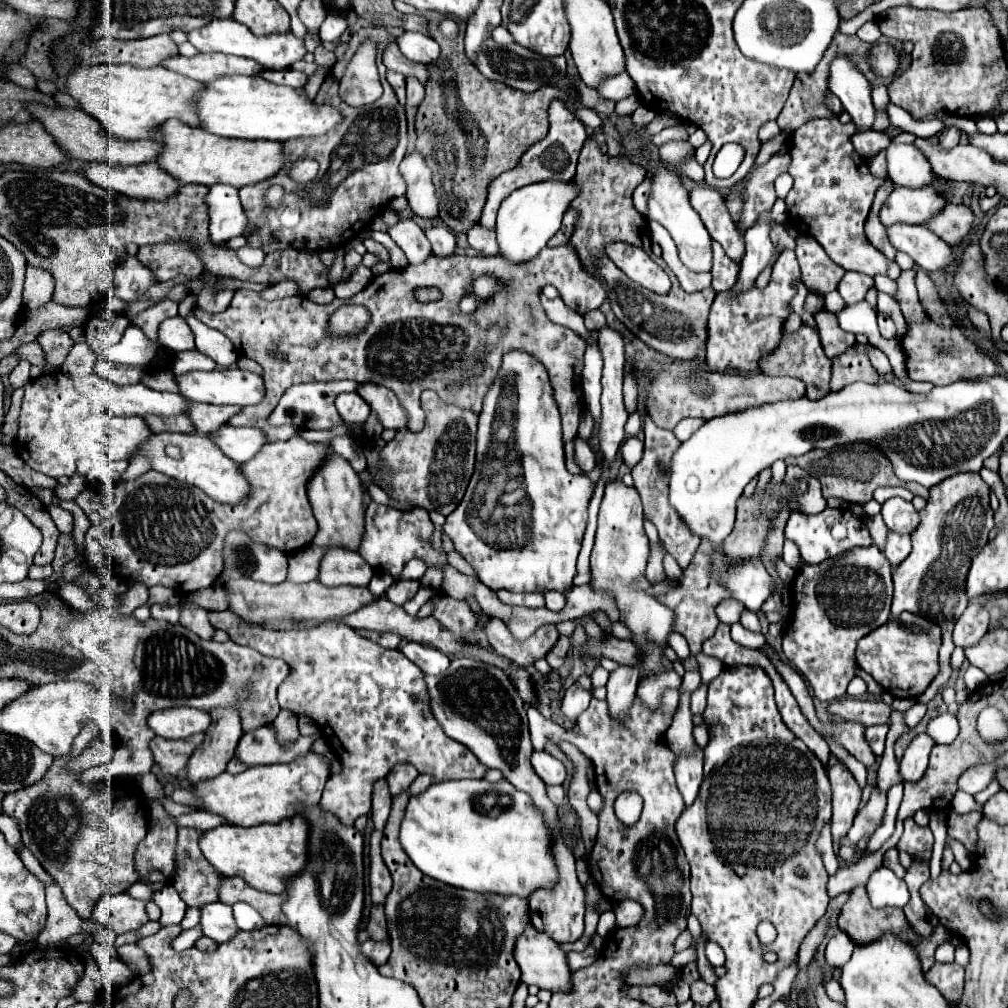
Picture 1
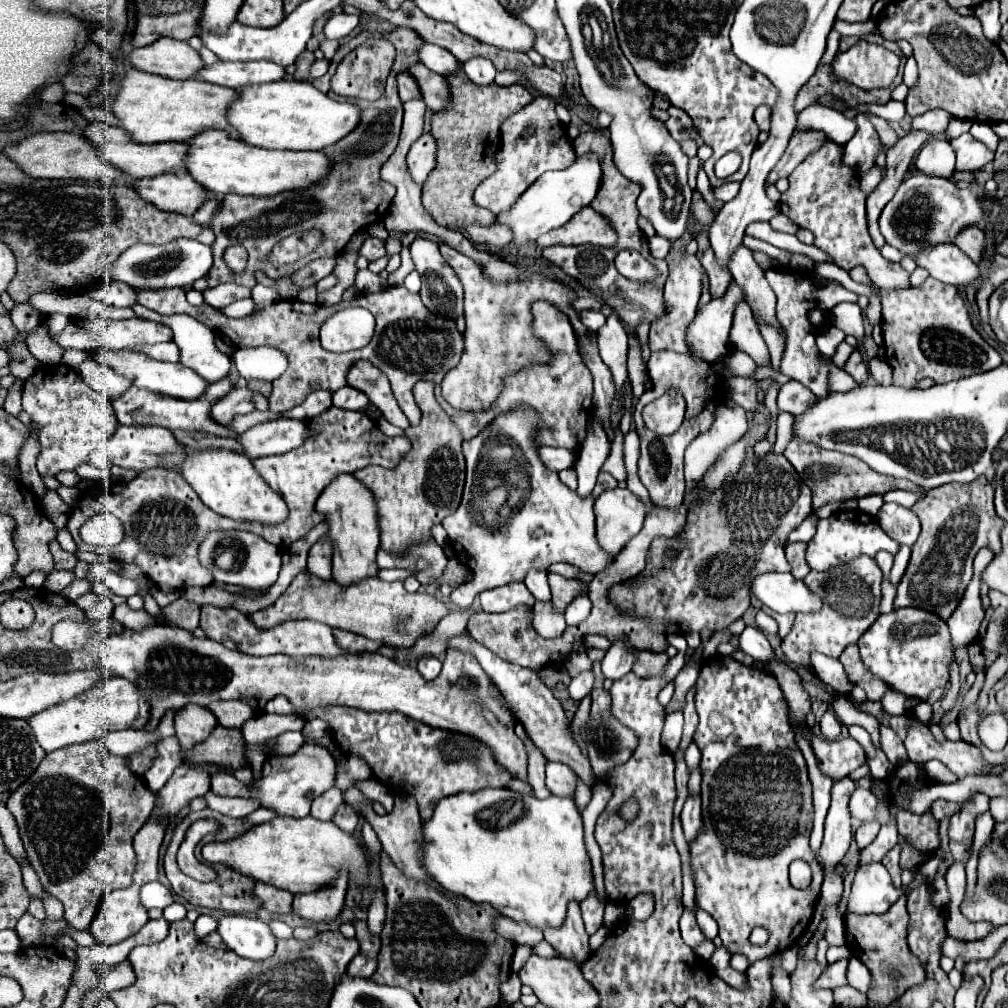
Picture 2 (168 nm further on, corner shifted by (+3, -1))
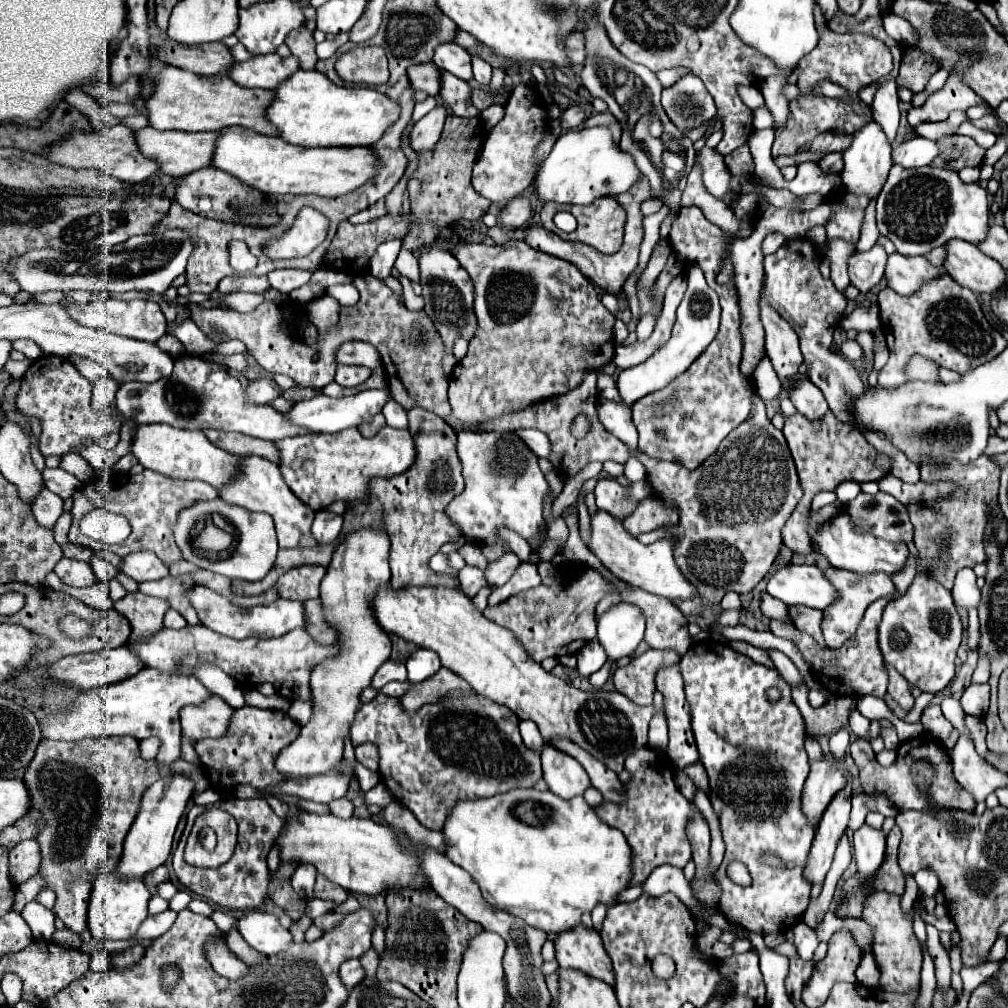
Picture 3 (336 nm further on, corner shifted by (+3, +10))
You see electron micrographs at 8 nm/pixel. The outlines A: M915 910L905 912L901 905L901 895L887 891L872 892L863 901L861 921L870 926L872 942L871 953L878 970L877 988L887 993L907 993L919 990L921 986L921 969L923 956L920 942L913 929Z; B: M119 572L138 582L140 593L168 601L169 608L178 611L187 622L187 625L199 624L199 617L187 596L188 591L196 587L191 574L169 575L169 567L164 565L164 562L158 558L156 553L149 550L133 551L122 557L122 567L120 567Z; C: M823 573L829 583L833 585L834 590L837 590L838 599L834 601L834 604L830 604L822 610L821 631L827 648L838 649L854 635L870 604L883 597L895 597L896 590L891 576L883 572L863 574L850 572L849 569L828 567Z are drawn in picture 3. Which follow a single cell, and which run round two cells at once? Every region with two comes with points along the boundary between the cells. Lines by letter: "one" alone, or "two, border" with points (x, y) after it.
A: one
B: two, border (168, 575), (154, 580), (143, 580), (139, 584)
C: one

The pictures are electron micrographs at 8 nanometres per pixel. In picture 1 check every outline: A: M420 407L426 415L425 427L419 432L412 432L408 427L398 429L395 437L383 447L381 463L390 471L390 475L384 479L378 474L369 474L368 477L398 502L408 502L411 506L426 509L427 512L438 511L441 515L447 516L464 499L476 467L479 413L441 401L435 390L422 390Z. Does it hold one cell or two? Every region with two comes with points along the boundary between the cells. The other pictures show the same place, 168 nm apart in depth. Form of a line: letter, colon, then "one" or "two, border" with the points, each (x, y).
A: one

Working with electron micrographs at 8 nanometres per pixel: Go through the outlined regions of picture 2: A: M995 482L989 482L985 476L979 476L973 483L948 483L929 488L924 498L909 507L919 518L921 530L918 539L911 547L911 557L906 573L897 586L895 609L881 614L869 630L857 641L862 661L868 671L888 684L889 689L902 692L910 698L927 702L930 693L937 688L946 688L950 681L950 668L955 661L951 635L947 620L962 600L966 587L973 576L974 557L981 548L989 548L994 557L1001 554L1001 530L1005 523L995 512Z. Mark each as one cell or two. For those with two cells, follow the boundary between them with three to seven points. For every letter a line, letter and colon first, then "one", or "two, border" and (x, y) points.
A: two, border (895, 608), (902, 606), (925, 608), (936, 613), (946, 621)

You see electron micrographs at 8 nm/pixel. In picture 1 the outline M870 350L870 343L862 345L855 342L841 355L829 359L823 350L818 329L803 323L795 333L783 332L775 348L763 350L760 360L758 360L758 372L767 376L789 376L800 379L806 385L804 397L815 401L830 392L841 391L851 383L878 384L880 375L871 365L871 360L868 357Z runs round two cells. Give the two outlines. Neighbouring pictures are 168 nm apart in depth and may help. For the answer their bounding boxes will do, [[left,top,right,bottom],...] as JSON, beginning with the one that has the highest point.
[[758,323,832,401],[830,343,880,392]]

